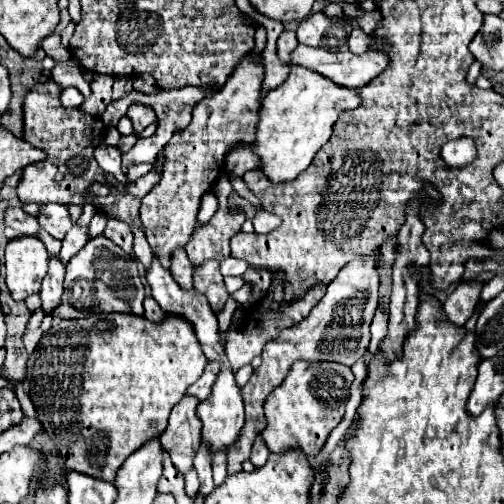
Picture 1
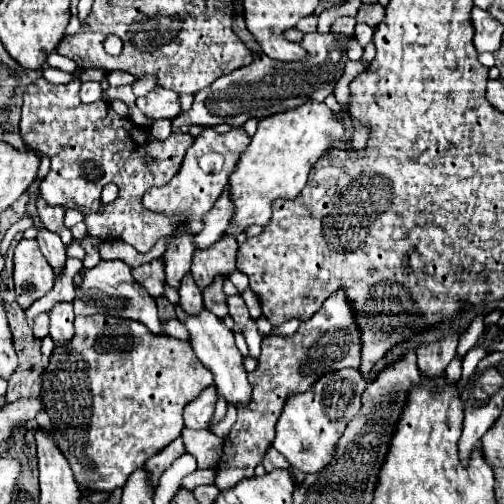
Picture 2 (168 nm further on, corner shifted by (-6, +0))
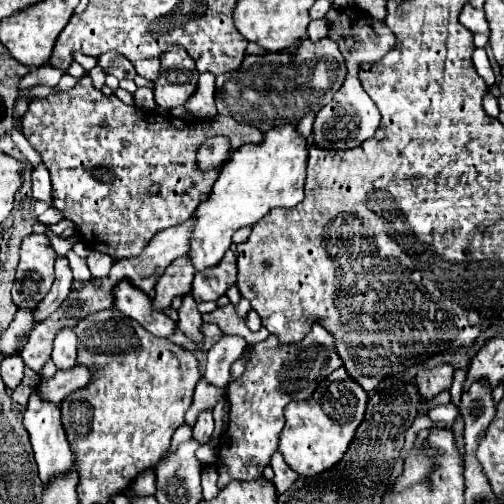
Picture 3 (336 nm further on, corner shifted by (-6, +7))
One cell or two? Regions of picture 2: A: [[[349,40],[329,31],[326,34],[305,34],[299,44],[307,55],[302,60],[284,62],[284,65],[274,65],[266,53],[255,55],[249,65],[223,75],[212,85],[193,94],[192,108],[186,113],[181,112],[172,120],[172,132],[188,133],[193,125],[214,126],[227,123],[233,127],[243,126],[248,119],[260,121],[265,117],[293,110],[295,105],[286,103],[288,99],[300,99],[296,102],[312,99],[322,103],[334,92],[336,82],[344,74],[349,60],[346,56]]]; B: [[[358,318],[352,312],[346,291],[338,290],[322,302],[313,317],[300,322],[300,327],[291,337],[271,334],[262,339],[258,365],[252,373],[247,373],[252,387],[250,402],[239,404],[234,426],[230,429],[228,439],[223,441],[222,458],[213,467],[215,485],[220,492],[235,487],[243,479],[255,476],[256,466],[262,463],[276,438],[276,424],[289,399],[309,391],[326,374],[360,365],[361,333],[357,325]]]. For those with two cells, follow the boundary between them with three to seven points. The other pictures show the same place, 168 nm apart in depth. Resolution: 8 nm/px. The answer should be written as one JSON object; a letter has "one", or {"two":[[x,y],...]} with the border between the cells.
{"A":"one","B":"one"}

